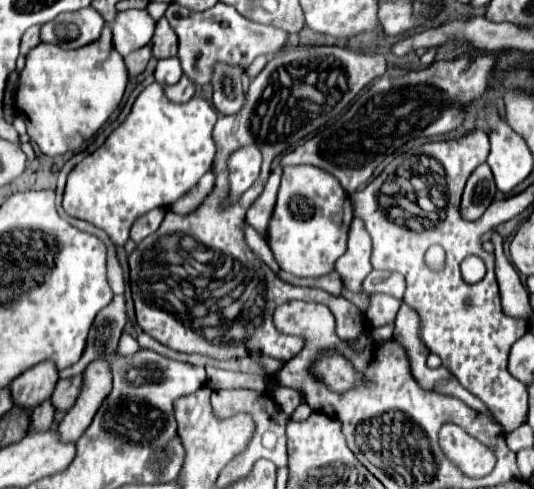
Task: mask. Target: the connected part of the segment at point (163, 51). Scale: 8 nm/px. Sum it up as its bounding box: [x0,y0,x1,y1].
[151,17,177,59]

